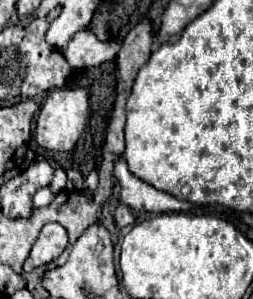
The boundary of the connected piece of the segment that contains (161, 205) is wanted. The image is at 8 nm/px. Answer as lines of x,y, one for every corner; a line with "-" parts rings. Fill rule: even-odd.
118,157
114,161
114,177
120,185
120,199
124,205
136,209
136,211
148,211
148,213
172,213
172,211
192,211
200,205
194,205
184,199
176,199
170,193
158,191
152,185
144,183
142,179
134,177
124,157

